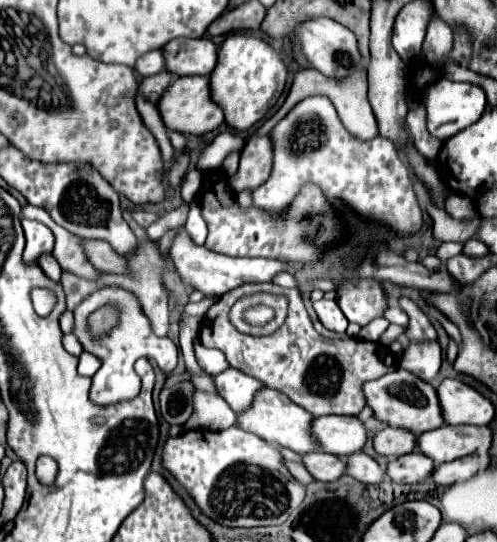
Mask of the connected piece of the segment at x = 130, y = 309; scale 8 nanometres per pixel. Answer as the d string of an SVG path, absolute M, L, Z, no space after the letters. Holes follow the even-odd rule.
M105 287L95 291L93 295L89 295L89 299L83 299L75 311L75 327L73 327L73 335L79 339L79 343L83 345L83 351L93 353L95 357L99 357L101 367L95 373L93 379L93 387L91 387L91 401L99 403L99 405L113 405L113 403L121 403L121 401L129 401L133 399L141 390L141 379L137 377L137 373L133 371L133 363L139 357L153 357L157 361L157 365L161 367L163 373L173 371L173 367L177 365L177 345L171 339L159 339L153 329L149 319L145 317L139 299L121 289L121 287ZM105 303L113 303L121 307L121 321L119 327L115 327L109 333L102 333L101 337L95 337L91 334L88 326L89 313L93 313L97 307L105 305Z

